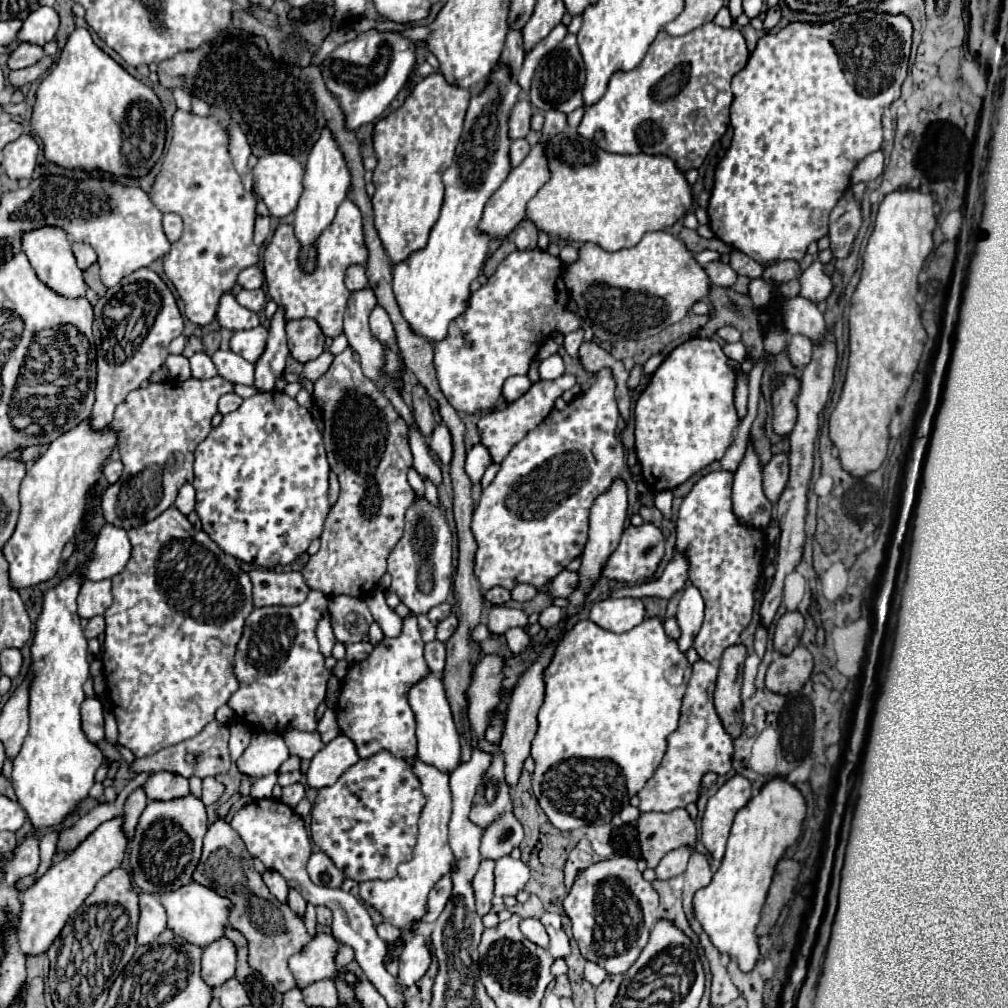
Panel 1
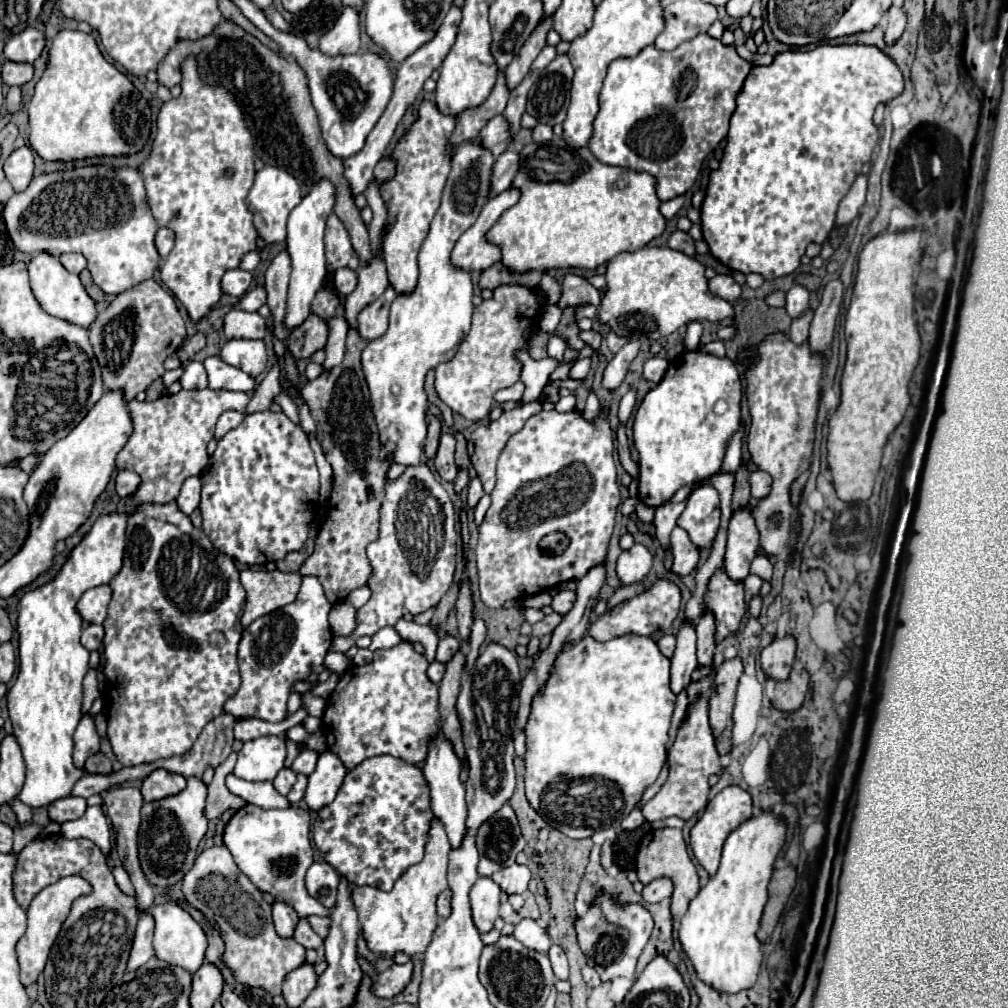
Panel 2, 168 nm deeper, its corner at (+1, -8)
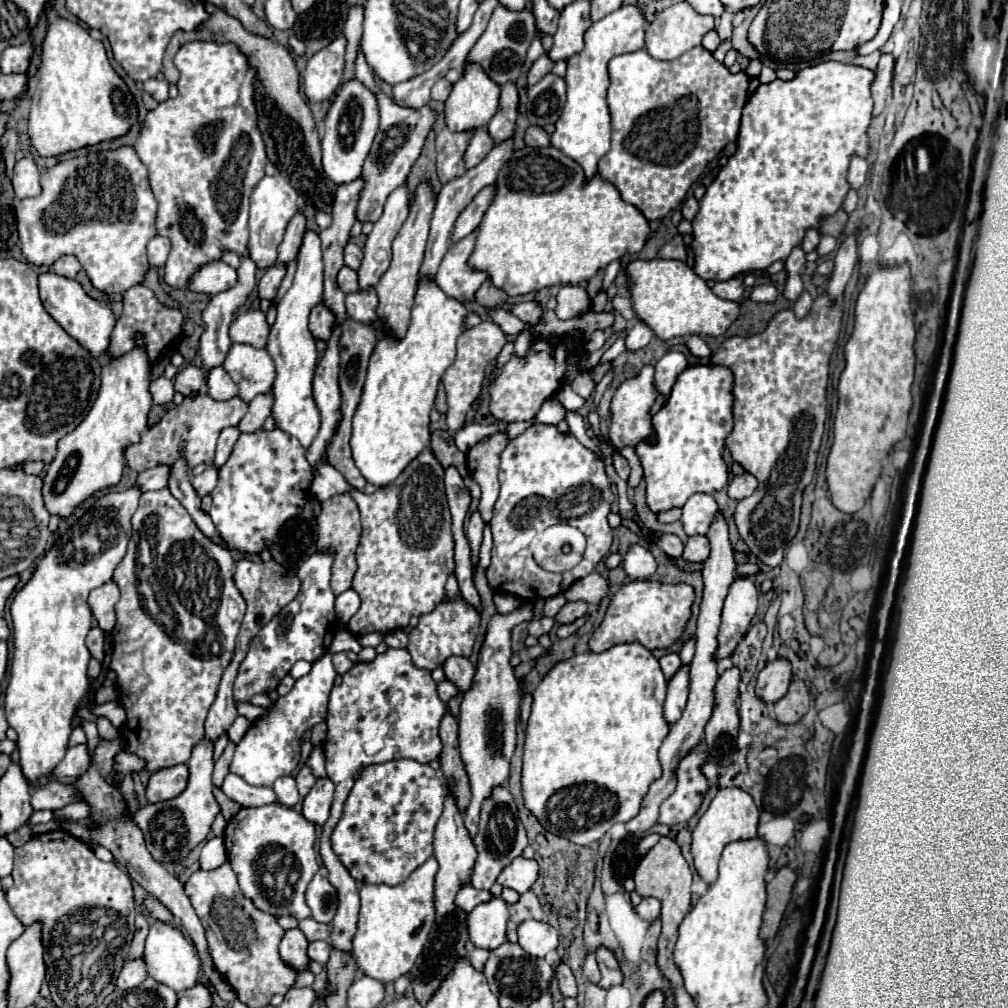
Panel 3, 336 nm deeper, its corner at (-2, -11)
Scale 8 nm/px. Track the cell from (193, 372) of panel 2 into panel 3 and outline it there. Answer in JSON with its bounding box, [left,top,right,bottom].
[175,365,207,395]

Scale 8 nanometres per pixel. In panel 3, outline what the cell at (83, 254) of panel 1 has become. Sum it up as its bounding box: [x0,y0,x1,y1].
[53,257,81,279]

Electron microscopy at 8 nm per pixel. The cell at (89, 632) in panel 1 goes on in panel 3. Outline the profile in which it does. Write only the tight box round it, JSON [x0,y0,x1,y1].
[87,627,105,661]

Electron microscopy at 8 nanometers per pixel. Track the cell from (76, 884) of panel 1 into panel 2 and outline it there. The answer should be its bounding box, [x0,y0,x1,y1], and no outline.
[16,876,92,986]

